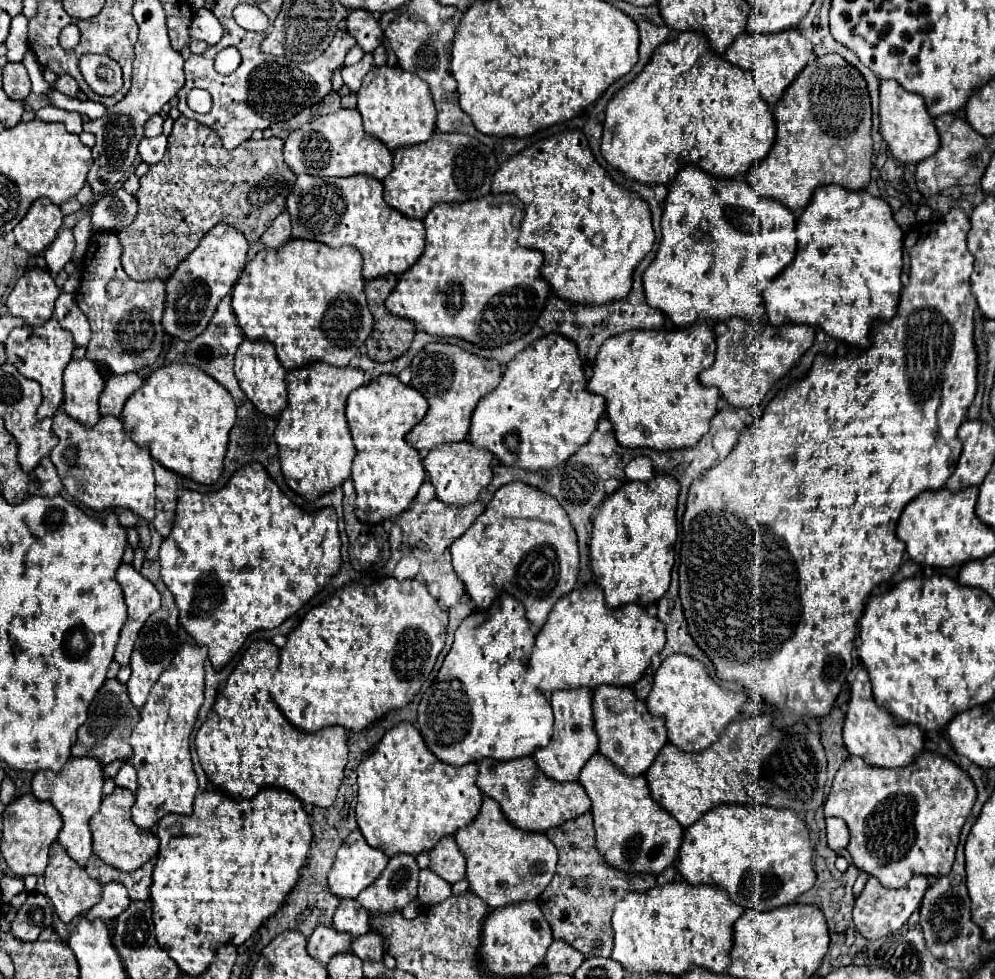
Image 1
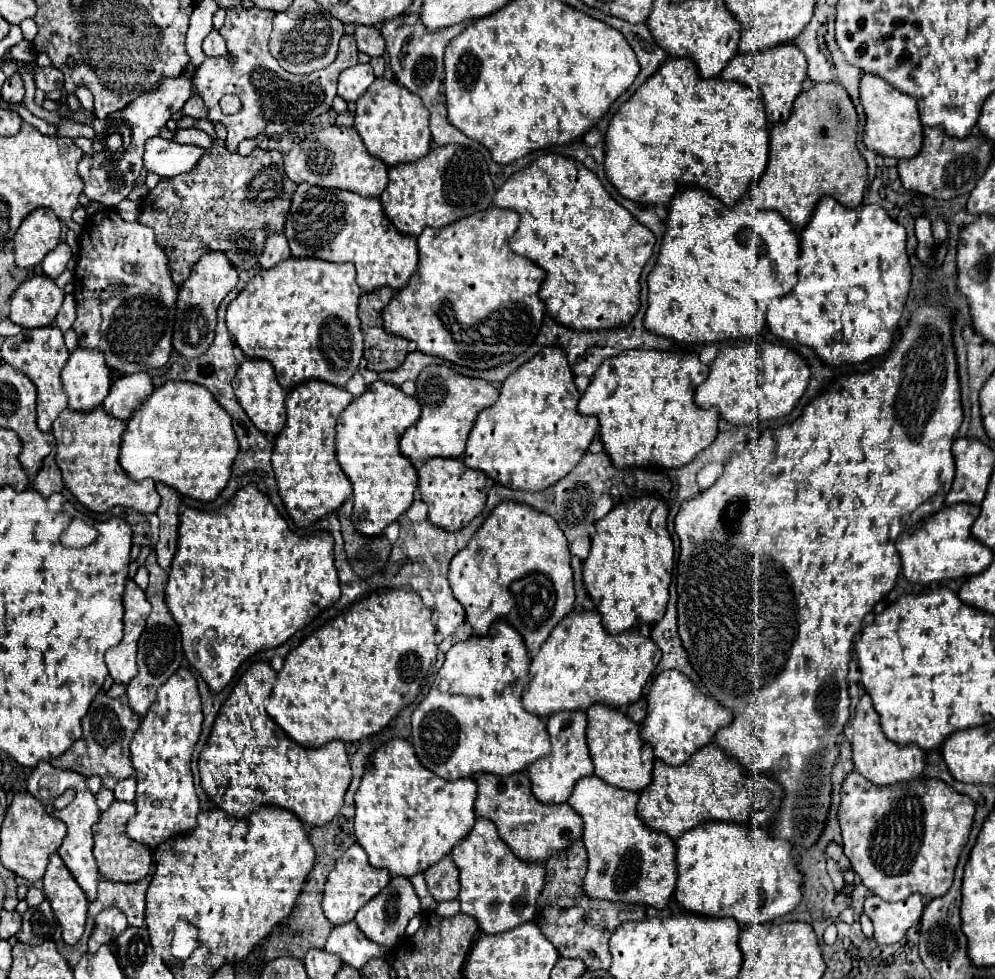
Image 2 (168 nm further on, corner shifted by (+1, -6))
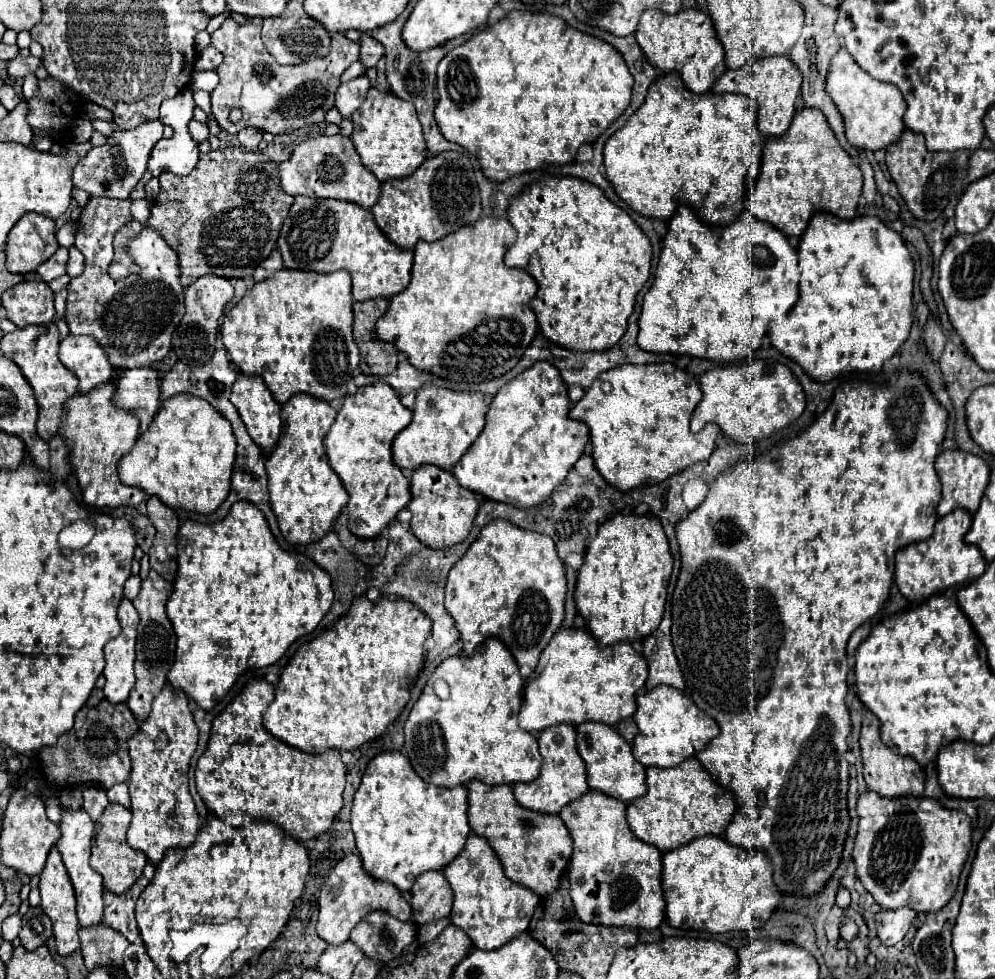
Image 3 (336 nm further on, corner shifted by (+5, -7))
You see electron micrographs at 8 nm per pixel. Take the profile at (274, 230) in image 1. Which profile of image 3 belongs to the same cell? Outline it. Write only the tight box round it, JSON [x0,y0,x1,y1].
[254,250,282,282]

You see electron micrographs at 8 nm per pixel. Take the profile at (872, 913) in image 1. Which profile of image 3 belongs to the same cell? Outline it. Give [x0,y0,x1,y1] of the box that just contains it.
[876,908,916,946]

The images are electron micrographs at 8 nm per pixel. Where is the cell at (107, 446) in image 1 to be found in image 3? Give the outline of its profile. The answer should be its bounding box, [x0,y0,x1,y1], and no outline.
[60,384,146,508]

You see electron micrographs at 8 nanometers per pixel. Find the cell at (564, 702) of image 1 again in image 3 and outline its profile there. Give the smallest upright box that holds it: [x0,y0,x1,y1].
[512,726,588,814]

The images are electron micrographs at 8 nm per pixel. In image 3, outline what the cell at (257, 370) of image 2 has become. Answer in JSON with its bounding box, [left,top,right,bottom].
[230,374,282,450]

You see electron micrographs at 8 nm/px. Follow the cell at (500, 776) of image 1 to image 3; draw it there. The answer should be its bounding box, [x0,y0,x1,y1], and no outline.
[468,782,572,896]

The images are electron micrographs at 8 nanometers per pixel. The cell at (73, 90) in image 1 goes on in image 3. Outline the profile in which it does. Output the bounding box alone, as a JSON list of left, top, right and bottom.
[6,56,42,78]

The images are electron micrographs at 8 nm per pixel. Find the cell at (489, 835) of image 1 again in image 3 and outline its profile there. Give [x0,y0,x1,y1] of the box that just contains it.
[442,834,540,950]

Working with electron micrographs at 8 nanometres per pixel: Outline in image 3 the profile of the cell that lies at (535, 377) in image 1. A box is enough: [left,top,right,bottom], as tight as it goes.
[452,362,590,508]

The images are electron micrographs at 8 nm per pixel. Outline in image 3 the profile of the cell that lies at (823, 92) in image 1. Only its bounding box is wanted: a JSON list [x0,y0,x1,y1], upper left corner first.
[744,108,860,236]

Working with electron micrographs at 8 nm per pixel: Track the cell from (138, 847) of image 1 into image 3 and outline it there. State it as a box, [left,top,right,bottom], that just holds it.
[90,804,148,894]

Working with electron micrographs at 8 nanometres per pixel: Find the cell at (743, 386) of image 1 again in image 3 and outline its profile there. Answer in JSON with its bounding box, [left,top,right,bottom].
[692,360,806,444]

